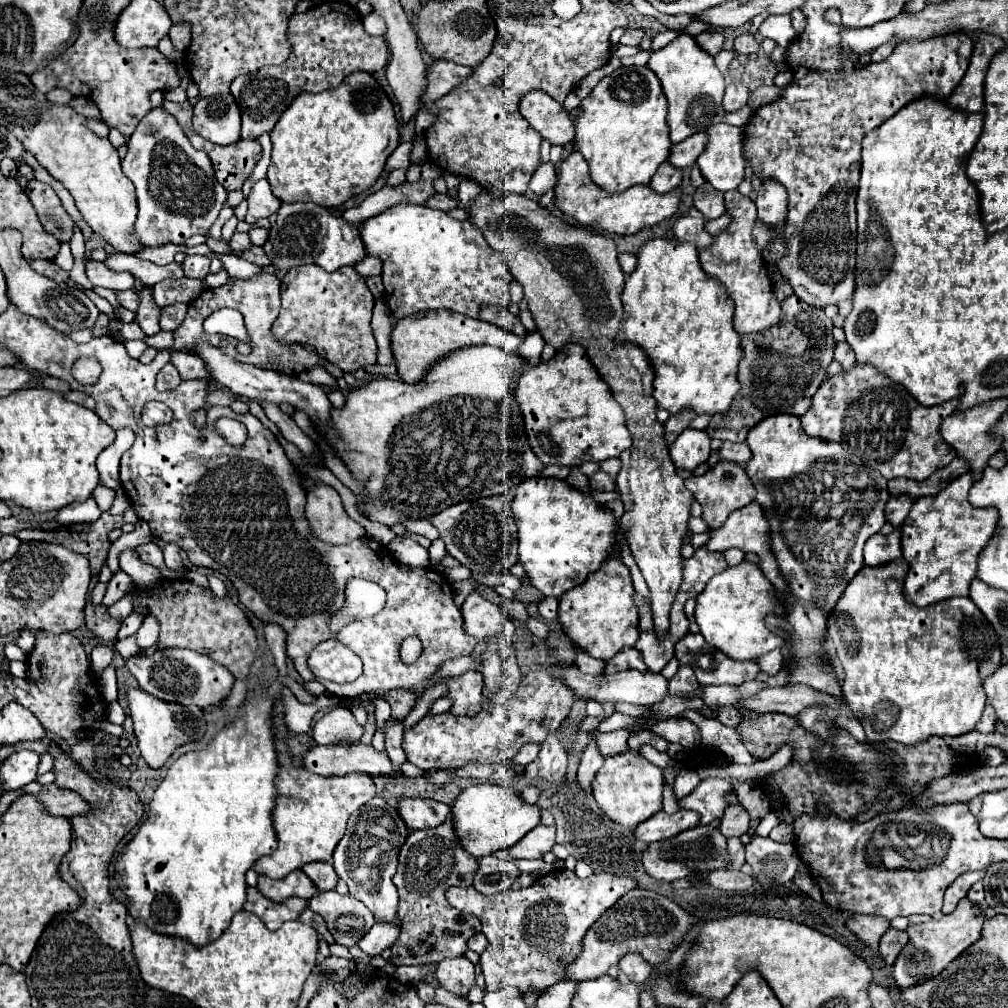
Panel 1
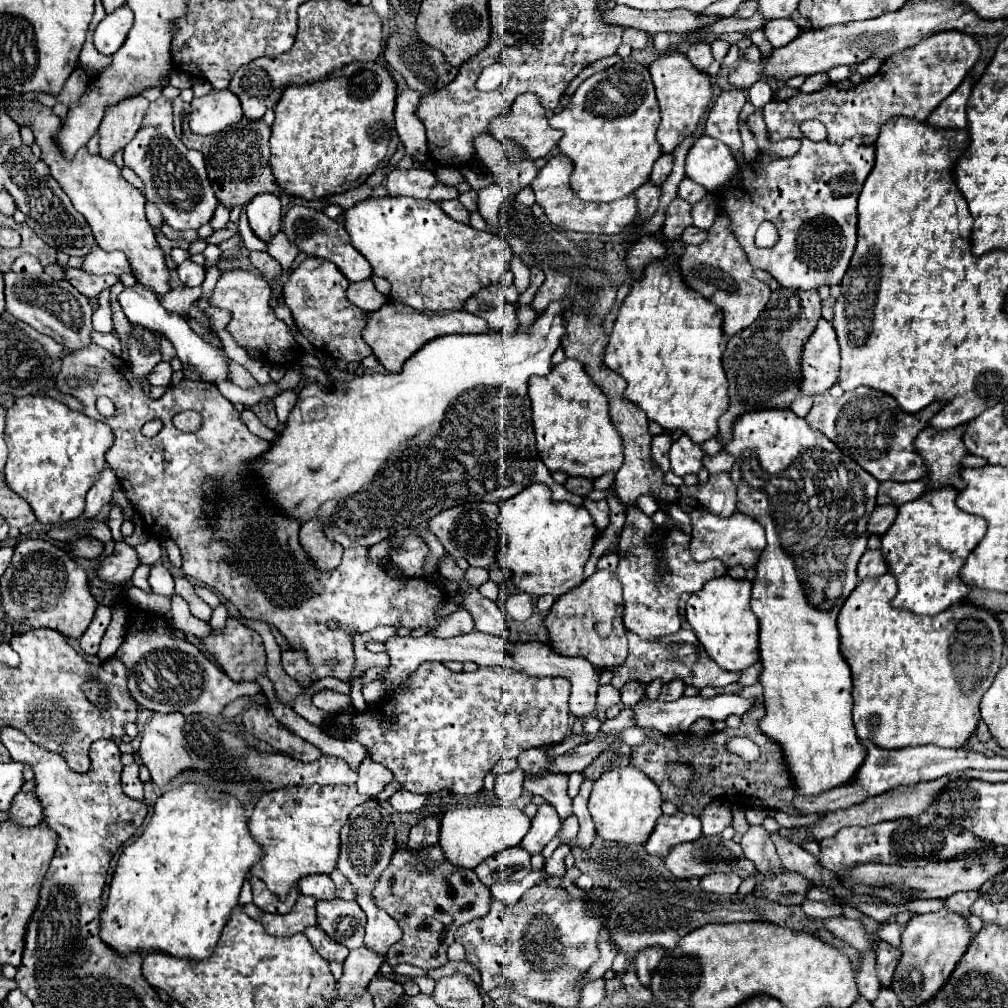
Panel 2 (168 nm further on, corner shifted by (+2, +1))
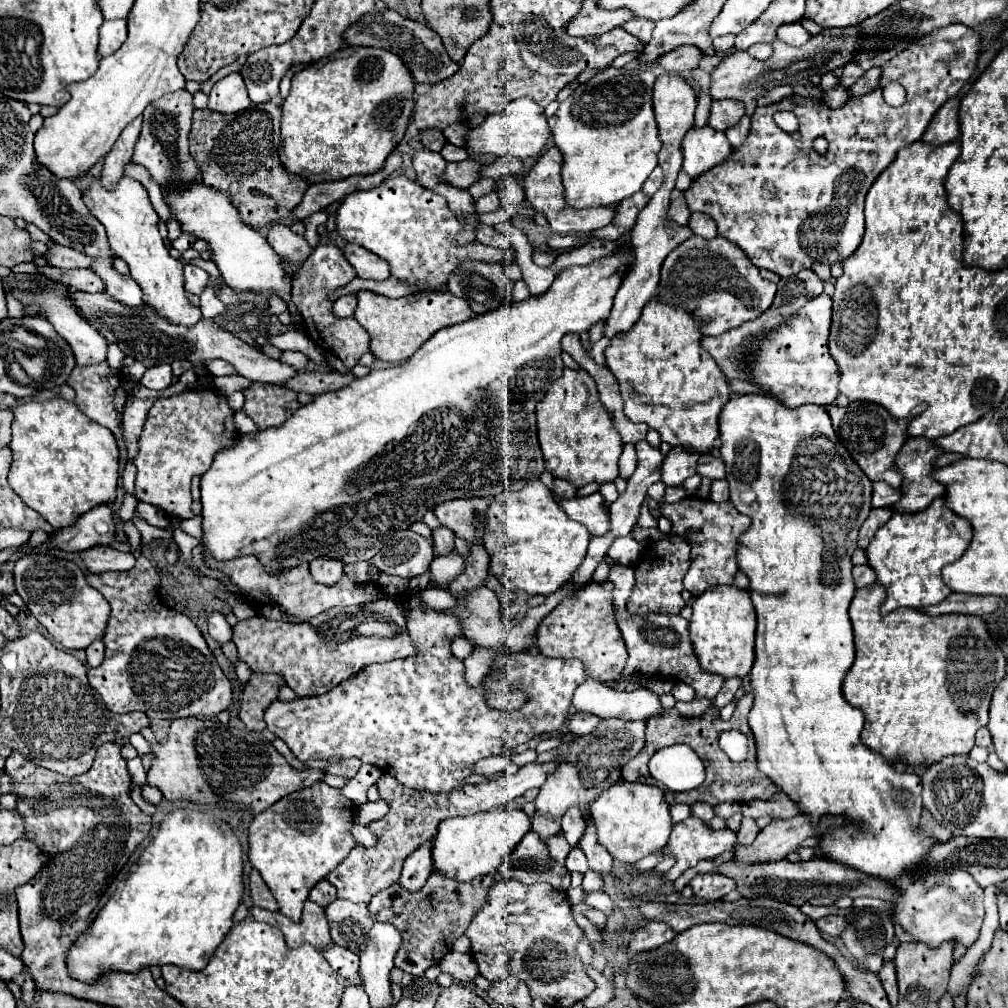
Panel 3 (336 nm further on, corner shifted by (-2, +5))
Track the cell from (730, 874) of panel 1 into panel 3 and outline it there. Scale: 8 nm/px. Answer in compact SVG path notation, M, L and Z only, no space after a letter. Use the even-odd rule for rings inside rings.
M700 874L690 880L690 888L698 898L720 900L722 896L734 890L734 882L722 874Z

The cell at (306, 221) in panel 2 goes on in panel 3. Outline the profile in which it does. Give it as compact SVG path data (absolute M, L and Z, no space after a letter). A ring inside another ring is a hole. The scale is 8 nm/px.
M346 244L344 248L346 260L354 266L360 278L370 280L386 280L390 276L390 266L386 260L376 256L374 252L358 246L358 244Z

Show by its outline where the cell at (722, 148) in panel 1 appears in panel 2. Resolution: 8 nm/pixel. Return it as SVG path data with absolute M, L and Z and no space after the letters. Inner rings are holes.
M702 134L686 156L686 176L708 192L724 188L738 172L738 164L724 142Z

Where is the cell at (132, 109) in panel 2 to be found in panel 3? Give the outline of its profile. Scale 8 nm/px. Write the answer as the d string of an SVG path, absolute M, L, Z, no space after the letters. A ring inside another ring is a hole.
M136 118L134 122L130 122L126 126L126 130L120 134L112 152L104 158L100 182L106 190L114 190L118 186L120 178L124 176L124 166L132 160L132 152L134 152L138 134L140 134L140 126L142 126L142 118Z

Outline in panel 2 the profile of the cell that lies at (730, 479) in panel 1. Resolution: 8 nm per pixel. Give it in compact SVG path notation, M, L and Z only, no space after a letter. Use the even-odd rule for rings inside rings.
M728 472L710 474L708 482L700 482L694 486L682 484L678 490L682 496L696 498L700 506L720 518L728 518L736 512L736 486L730 480Z

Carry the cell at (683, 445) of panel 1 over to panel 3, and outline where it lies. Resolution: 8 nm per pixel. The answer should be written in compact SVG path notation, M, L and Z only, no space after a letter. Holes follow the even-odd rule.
M670 450L662 462L662 482L666 486L682 486L686 478L696 474L696 460L698 460L698 454L688 454L686 450Z

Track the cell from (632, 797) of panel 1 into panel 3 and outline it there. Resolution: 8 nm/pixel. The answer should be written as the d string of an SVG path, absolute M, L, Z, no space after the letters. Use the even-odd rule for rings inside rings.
M616 782L596 802L590 804L590 814L596 826L598 842L610 852L616 862L634 864L650 854L660 854L668 844L672 832L672 820L664 792L658 786L640 786L628 782Z

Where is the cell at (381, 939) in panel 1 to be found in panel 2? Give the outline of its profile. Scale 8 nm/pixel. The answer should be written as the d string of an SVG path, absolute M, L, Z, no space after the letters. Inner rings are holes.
M366 946L350 950L348 958L344 960L344 974L340 978L338 998L350 990L354 990L352 998L360 996L368 986L368 982L378 974L382 962L384 962L384 956L376 954L374 950L368 950Z

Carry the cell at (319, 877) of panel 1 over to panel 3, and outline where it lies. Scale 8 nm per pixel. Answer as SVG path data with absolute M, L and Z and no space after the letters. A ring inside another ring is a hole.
M320 880L312 890L310 890L310 900L316 902L318 906L326 908L330 902L336 900L336 888L328 880Z

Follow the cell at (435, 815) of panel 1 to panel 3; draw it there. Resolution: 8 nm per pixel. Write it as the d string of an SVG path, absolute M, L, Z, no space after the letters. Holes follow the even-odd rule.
M428 844L422 846L418 852L410 854L410 858L406 858L400 876L400 886L406 888L408 892L418 892L426 884L430 874L432 874L432 856Z

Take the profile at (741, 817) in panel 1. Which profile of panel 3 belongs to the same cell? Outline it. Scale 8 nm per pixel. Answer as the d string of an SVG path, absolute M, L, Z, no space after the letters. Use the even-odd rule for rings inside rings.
M696 802L696 804L692 804L692 808L690 808L690 810L692 810L692 814L694 814L694 816L698 816L698 818L700 818L700 820L704 820L704 822L706 822L706 820L710 820L710 818L714 816L712 806L708 806L706 802Z

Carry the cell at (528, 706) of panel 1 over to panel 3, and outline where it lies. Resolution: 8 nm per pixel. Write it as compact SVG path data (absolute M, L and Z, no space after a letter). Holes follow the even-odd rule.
M412 592L404 600L406 610L406 626L408 634L416 646L416 654L412 658L382 662L374 666L366 666L358 674L346 678L336 686L336 690L330 690L322 696L312 698L294 698L290 702L282 702L276 698L266 712L264 722L268 730L284 740L292 754L300 760L328 760L328 758L360 758L364 764L374 764L386 774L392 774L396 780L404 782L406 786L412 786L414 790L430 790L430 792L444 792L444 790L456 790L462 788L462 778L470 776L470 764L500 754L502 746L506 742L522 744L530 738L560 730L566 724L570 700L576 690L576 686L586 680L584 678L584 666L576 658L548 658L536 650L536 646L530 648L530 652L516 654L520 660L520 666L510 670L510 678L516 688L528 690L530 700L514 714L504 714L500 710L492 710L486 704L484 686L468 688L464 680L464 664L450 652L450 640L452 636L460 634L460 620L456 616L448 616L430 608L424 608L420 594Z

